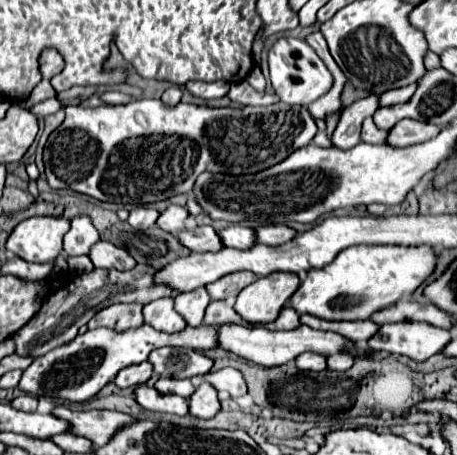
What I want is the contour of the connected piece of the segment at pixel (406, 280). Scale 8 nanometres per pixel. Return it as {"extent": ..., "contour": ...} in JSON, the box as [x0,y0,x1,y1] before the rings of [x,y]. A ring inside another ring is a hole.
{"extent":[290,246,438,320],"contour":[[[356,246],[346,248],[328,268],[308,272],[308,278],[290,298],[298,314],[312,314],[322,320],[368,320],[374,312],[384,310],[406,294],[412,296],[434,272],[438,256],[428,246]]]}

